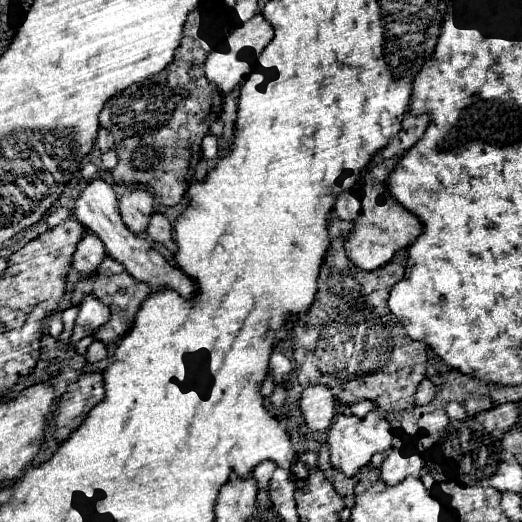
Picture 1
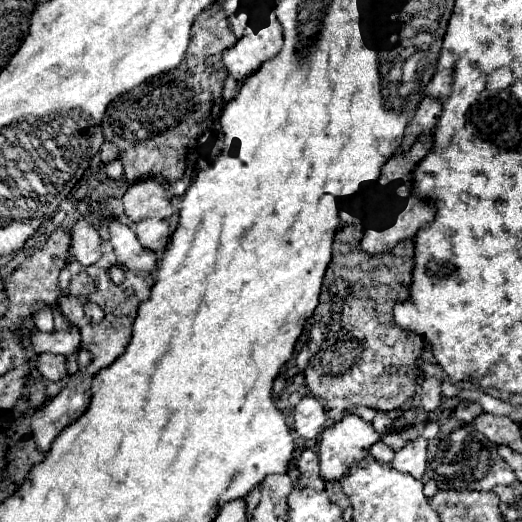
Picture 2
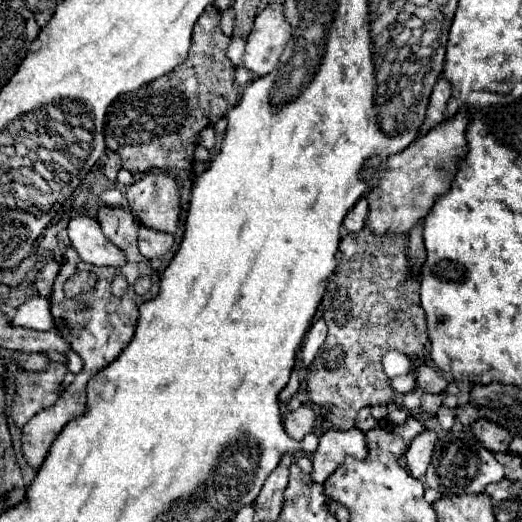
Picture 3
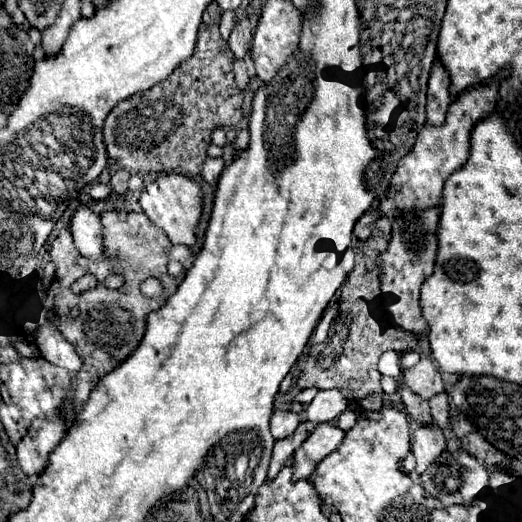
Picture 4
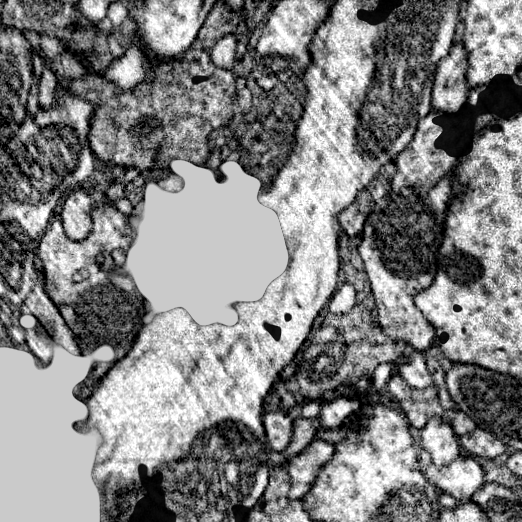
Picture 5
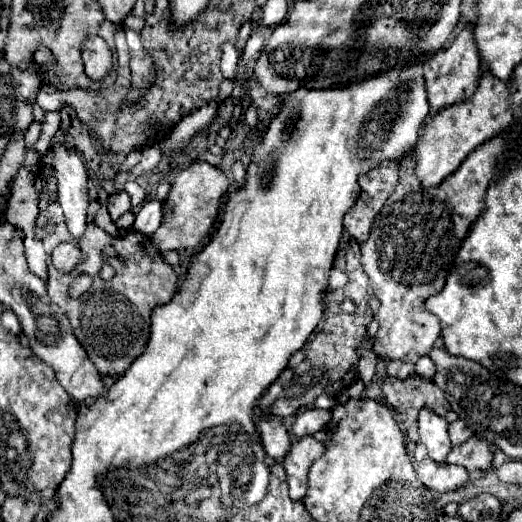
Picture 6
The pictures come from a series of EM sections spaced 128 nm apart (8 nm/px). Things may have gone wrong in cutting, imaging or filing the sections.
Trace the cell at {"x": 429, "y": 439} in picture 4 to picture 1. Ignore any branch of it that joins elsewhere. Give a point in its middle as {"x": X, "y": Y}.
{"x": 404, "y": 463}

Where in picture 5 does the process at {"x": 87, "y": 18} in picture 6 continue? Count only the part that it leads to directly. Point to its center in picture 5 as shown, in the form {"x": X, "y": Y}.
{"x": 44, "y": 1}

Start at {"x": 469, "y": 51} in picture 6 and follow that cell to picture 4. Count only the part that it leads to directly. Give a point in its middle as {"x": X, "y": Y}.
{"x": 438, "y": 100}

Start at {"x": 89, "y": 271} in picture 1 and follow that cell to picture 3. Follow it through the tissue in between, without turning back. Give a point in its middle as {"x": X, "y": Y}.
{"x": 85, "y": 233}

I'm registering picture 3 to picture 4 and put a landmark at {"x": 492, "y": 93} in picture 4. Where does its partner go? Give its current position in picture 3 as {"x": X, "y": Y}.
{"x": 502, "y": 95}

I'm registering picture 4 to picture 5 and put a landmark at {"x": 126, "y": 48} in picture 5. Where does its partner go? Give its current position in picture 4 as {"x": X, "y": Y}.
{"x": 130, "y": 44}

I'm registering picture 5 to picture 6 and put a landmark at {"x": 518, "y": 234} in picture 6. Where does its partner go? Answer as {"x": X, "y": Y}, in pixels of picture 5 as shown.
{"x": 509, "y": 230}

